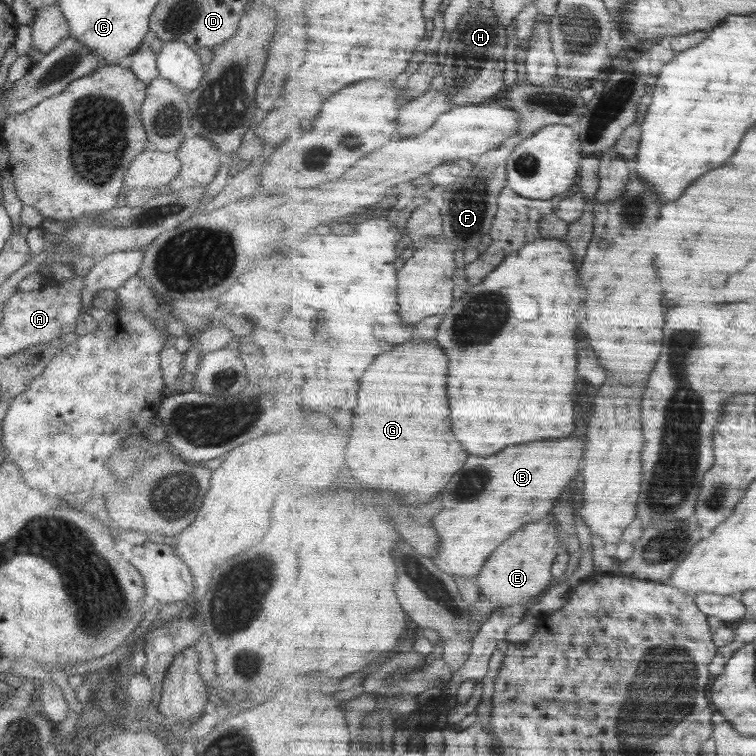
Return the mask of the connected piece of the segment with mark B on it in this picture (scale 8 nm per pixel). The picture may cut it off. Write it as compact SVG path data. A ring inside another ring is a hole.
M566 438L566 440L552 440L542 444L524 444L518 448L508 448L498 456L470 456L466 468L454 476L448 488L441 492L440 501L444 508L436 520L432 520L438 534L440 534L440 550L434 554L432 562L436 562L444 572L450 576L474 578L481 574L489 558L500 548L506 540L518 532L518 528L526 526L528 522L546 518L560 498L562 490L570 484L576 484L576 476L585 468L582 464L584 452L584 438Z

